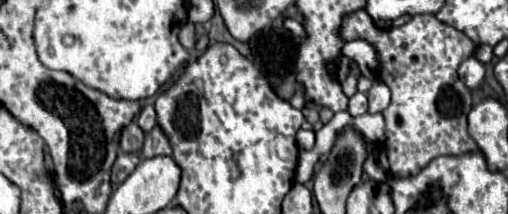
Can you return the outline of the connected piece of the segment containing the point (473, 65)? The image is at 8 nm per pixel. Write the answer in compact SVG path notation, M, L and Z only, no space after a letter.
M471 56L459 66L459 78L469 90L477 90L485 80L485 66L475 56Z

